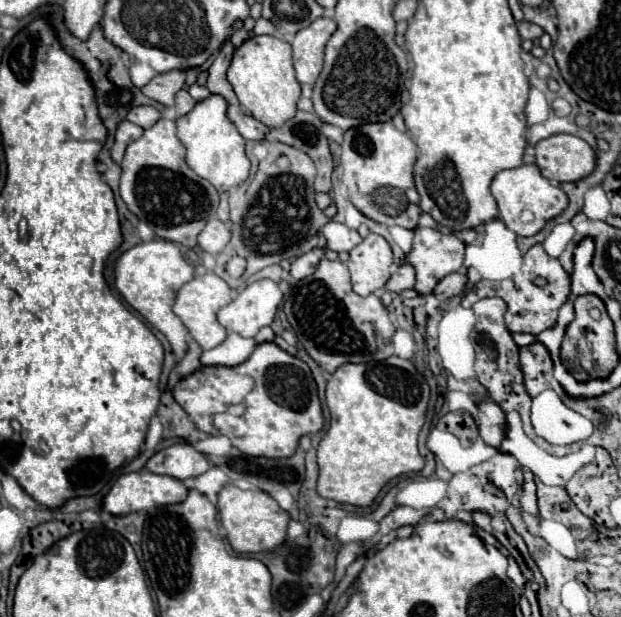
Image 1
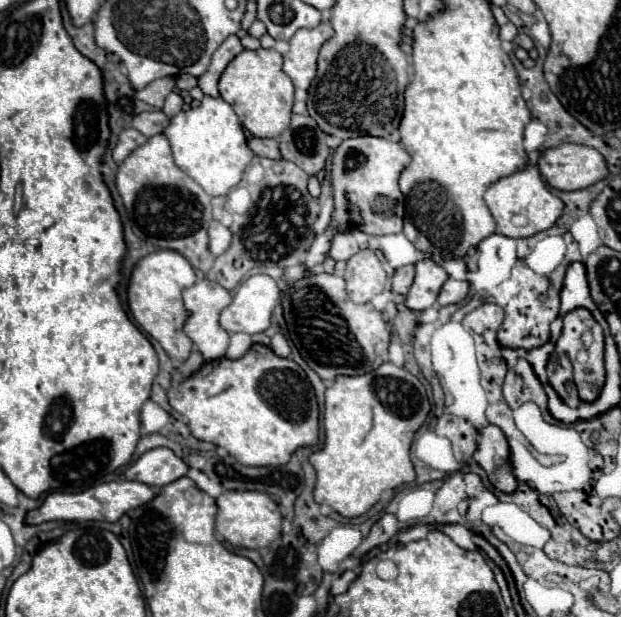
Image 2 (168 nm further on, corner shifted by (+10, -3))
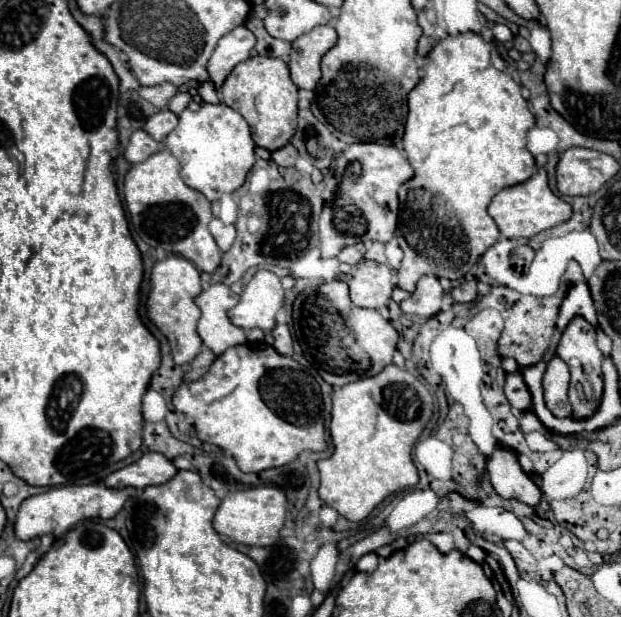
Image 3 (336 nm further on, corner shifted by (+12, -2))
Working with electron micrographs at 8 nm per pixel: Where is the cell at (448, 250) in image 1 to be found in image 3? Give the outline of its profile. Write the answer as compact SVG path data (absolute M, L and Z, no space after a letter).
M424 275L418 281L416 291L412 293L412 297L402 301L400 307L402 307L404 313L410 313L410 315L432 317L432 315L436 315L440 311L442 297L444 297L444 291L442 291L442 285L440 285L438 277Z

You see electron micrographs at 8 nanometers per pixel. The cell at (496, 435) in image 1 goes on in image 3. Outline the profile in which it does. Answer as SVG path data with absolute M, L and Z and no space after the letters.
M496 447L494 455L486 461L486 471L490 475L492 487L504 499L518 499L530 507L538 507L542 491L538 485L522 471L514 451Z

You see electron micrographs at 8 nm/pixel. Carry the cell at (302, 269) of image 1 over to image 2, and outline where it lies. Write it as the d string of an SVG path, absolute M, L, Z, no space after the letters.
M356 136L344 140L332 154L332 186L334 186L334 224L316 236L308 248L304 266L312 270L328 254L330 238L336 230L358 228L368 234L398 234L404 224L404 196L398 188L398 176L408 166L410 156L402 144L378 138L378 136Z

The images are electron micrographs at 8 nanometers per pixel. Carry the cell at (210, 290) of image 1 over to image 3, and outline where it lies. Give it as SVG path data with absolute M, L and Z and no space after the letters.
M224 283L210 285L196 297L196 305L202 311L198 321L198 335L204 345L214 351L214 355L224 353L226 349L246 343L246 333L240 327L234 327L228 319L228 309L238 303L238 295Z

